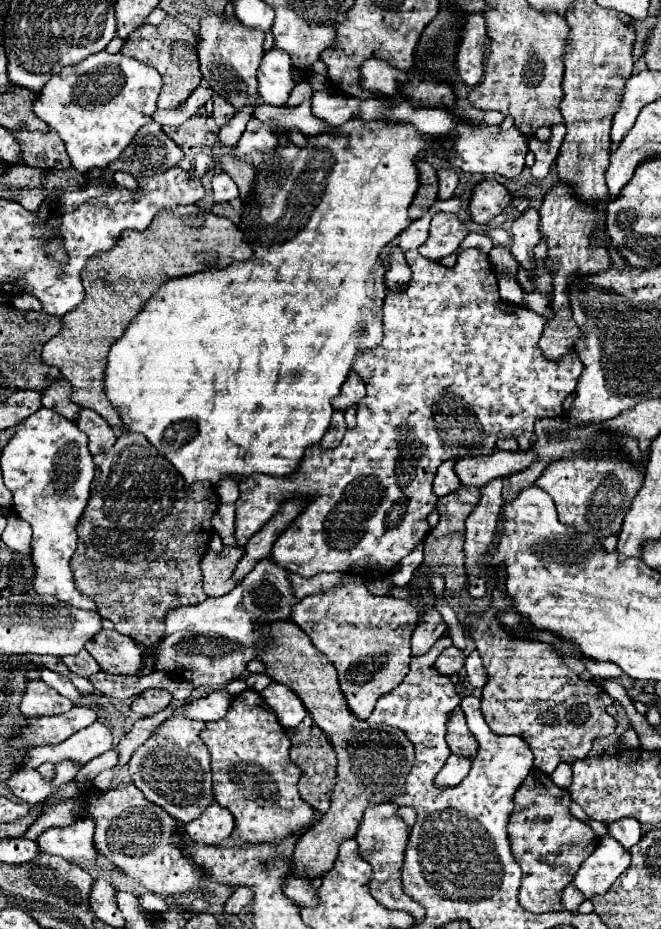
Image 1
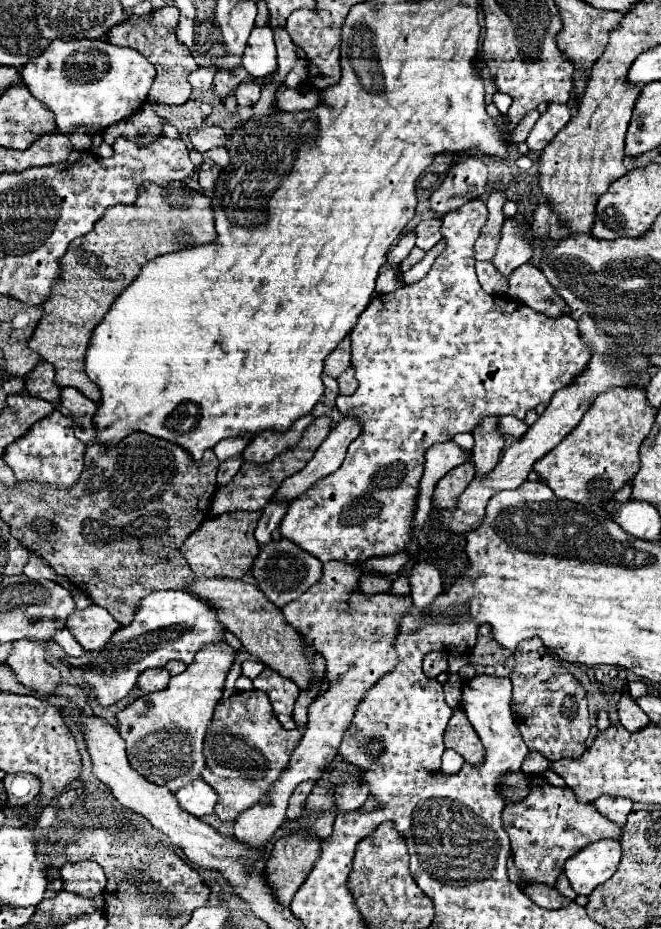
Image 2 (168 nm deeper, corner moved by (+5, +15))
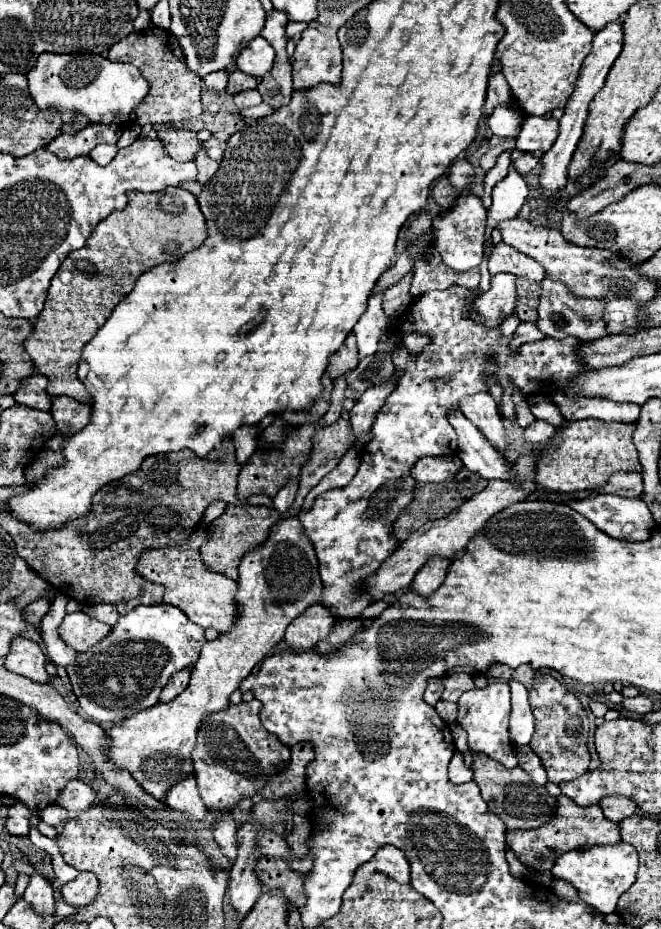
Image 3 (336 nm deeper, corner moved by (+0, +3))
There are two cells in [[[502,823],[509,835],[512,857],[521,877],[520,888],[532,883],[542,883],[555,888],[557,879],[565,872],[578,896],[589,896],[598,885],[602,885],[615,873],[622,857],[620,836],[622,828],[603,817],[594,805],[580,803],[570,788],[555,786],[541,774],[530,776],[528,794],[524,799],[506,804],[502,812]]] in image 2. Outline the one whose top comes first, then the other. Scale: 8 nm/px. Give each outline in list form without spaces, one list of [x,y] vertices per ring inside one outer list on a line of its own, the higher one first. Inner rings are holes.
[[[541,774],[530,776],[528,794],[524,799],[506,804],[502,812],[502,823],[509,835],[512,847],[512,857],[515,867],[521,877],[520,888],[532,883],[542,883],[555,888],[559,875],[564,872],[567,859],[576,855],[589,843],[603,838],[620,838],[622,828],[603,817],[594,805],[580,803],[570,788],[555,786],[549,783]]]
[[[620,838],[598,839],[567,859],[564,872],[578,896],[589,896],[612,877],[621,857]]]

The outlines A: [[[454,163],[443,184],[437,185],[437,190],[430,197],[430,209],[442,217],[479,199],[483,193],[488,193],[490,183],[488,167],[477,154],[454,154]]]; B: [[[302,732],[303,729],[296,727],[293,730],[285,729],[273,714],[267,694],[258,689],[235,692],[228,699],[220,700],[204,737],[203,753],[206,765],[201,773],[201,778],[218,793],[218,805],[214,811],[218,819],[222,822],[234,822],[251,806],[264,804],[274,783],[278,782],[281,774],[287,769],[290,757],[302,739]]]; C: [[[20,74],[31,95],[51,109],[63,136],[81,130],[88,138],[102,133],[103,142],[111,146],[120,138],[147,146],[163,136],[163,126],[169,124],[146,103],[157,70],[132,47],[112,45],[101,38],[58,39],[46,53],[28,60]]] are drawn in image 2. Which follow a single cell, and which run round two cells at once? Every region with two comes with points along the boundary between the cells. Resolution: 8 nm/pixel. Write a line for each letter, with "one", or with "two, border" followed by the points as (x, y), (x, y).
A: one
B: one
C: two, border (145, 103), (126, 118), (122, 118), (112, 124), (102, 133)

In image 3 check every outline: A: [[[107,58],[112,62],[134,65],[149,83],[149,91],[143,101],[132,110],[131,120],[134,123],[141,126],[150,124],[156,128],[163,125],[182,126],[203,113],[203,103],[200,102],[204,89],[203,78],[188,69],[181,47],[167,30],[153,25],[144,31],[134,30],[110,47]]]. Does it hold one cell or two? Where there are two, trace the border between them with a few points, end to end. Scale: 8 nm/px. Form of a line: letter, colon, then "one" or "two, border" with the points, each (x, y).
A: one

